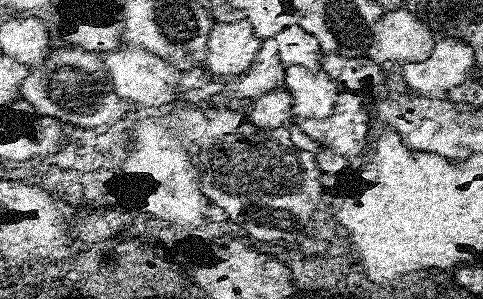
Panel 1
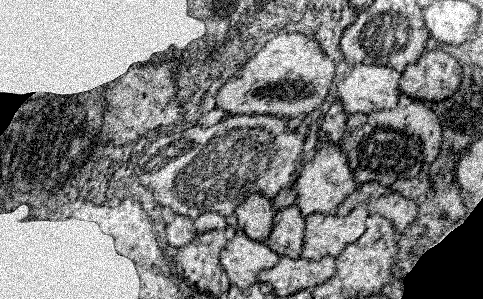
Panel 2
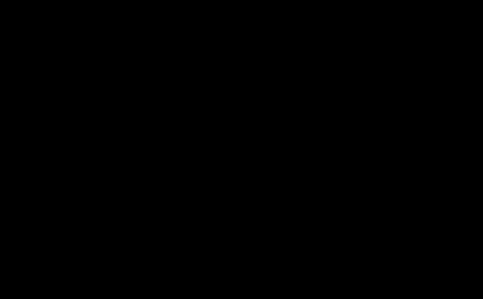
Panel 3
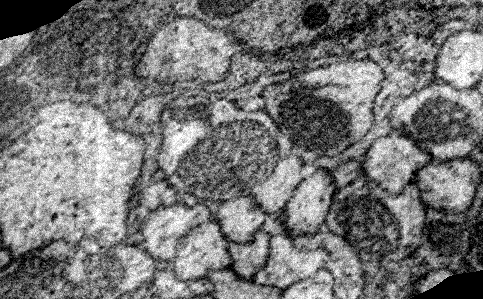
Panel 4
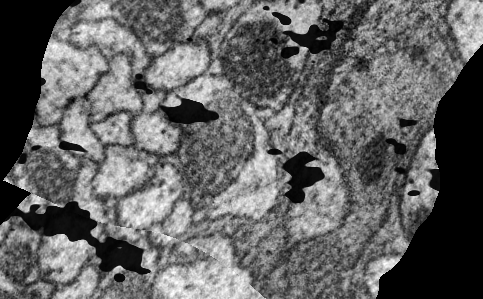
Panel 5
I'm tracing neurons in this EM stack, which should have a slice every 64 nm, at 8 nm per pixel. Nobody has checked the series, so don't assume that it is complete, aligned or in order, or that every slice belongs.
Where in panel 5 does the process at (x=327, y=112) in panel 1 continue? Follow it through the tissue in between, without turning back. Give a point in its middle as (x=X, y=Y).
(x=126, y=169)

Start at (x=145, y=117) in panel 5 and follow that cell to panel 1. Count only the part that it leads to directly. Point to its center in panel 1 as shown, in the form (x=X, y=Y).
(x=271, y=111)

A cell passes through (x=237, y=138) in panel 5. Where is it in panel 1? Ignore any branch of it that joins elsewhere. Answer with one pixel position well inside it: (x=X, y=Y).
(x=267, y=187)

